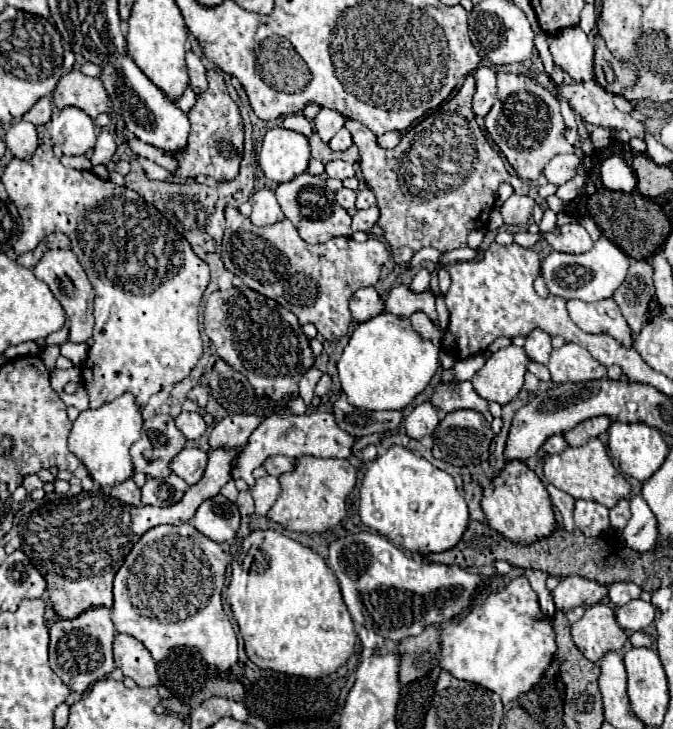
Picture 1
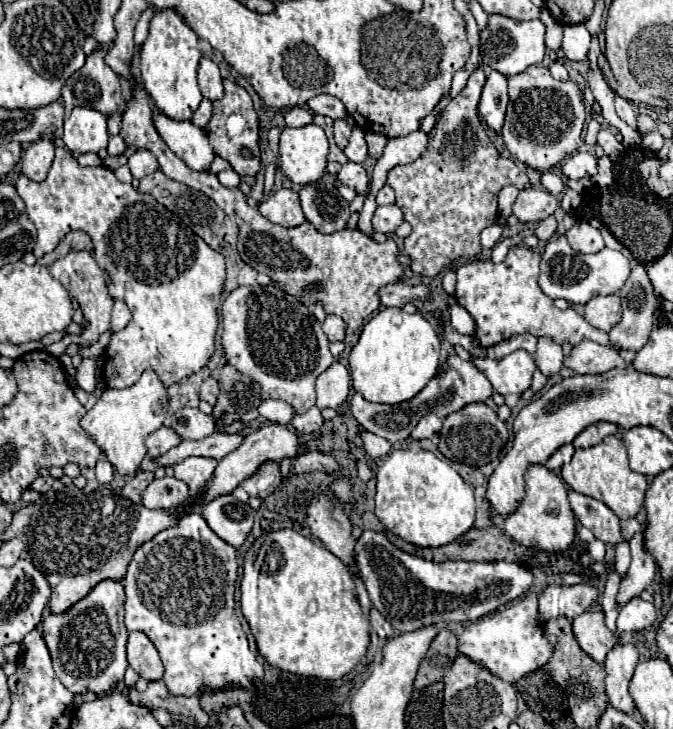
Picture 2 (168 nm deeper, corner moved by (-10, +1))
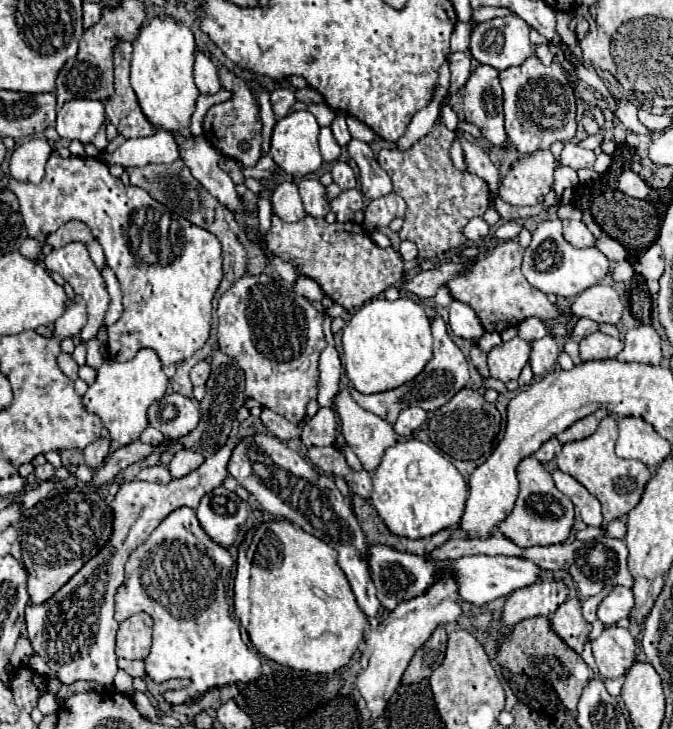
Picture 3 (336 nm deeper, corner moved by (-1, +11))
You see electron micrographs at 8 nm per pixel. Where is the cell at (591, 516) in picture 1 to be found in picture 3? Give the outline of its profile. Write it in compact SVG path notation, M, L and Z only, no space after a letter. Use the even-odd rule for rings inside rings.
M553 470L553 480L555 480L555 486L575 504L575 508L579 510L579 514L587 526L593 526L593 528L603 526L601 504L583 484L579 484L575 478L571 478L569 474L565 474L561 470Z

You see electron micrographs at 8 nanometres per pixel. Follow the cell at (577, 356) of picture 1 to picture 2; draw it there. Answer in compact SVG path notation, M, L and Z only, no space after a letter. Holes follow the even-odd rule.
M584 340L564 358L564 366L572 368L576 374L602 374L612 368L626 368L628 362L620 358L616 348Z

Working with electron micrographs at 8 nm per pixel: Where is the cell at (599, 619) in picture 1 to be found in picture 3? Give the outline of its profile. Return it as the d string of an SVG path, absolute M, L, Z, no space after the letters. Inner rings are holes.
M569 598L565 604L561 604L551 618L551 626L577 654L583 652L583 646L589 640L591 624L581 614L579 598Z

